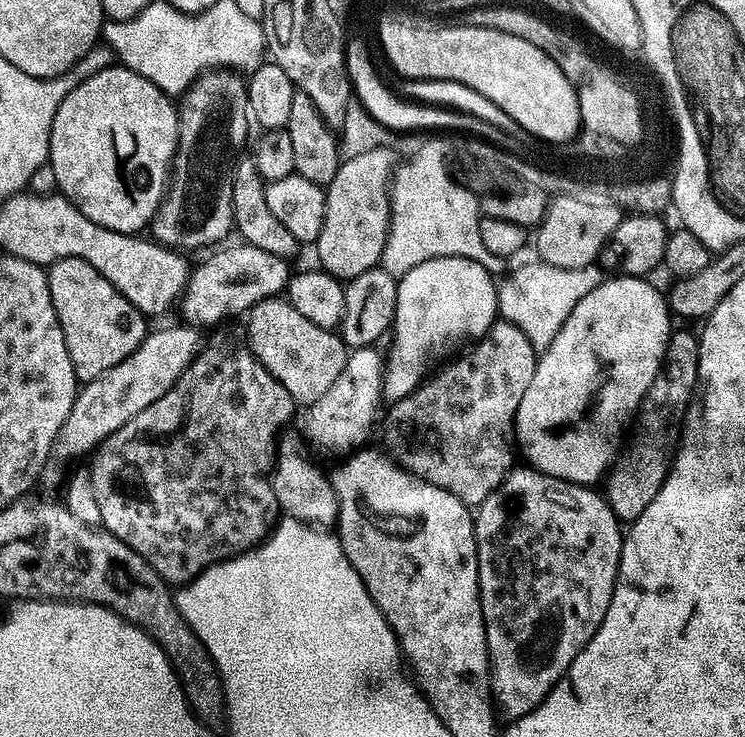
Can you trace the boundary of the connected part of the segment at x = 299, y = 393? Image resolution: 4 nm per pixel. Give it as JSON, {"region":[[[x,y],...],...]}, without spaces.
{"region":[[[269,296],[267,299],[259,300],[256,305],[248,309],[246,319],[248,319],[247,347],[252,349],[256,359],[260,364],[266,366],[272,377],[278,382],[282,382],[282,386],[286,386],[286,390],[297,405],[310,406],[314,402],[318,402],[318,398],[322,398],[322,394],[326,394],[326,390],[330,390],[330,386],[334,386],[338,374],[342,374],[349,354],[349,349],[344,341],[335,331],[310,322],[310,318],[302,318],[302,314],[298,314],[298,310],[294,310],[294,306],[289,304],[287,299],[280,296]]]}

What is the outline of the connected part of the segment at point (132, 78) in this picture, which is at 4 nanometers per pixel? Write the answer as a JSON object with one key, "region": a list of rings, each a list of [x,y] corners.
{"region":[[[113,66],[111,68],[104,68],[98,74],[86,78],[81,84],[74,86],[74,90],[70,90],[70,94],[66,94],[66,98],[62,98],[62,102],[54,114],[54,122],[50,130],[47,163],[49,165],[52,164],[52,176],[56,179],[57,186],[60,187],[57,189],[67,196],[68,200],[78,211],[86,214],[86,218],[90,218],[90,222],[115,232],[136,234],[141,231],[139,228],[144,227],[145,229],[151,223],[154,214],[160,208],[160,202],[166,195],[166,185],[170,179],[170,169],[176,154],[176,145],[179,142],[180,118],[177,105],[165,95],[158,85],[152,84],[145,77],[132,72],[128,67]]]}

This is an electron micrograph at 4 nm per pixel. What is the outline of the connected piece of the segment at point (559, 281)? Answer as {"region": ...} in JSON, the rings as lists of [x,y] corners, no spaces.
{"region":[[[543,262],[535,263],[524,264],[512,273],[509,271],[503,277],[505,280],[499,281],[496,302],[499,315],[522,330],[530,346],[539,354],[548,349],[550,342],[554,342],[558,330],[562,330],[562,322],[570,318],[574,306],[602,283],[602,275],[596,266],[559,268]]]}

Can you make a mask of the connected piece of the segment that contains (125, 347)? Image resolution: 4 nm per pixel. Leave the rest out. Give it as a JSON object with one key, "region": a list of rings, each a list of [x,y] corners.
{"region":[[[62,258],[47,265],[50,298],[74,366],[77,381],[101,376],[126,359],[146,335],[145,317],[90,262],[82,258]]]}

